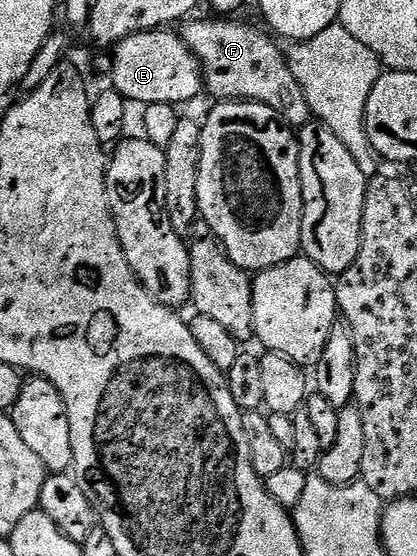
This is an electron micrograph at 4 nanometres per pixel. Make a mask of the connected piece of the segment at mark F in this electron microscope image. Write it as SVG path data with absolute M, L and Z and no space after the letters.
M194 18L184 24L186 27L183 30L184 41L189 51L201 62L208 86L225 91L224 98L229 101L252 101L267 105L294 129L300 129L310 122L307 97L295 73L289 68L286 52L277 48L278 40L257 27L232 23L232 18L212 18Z

